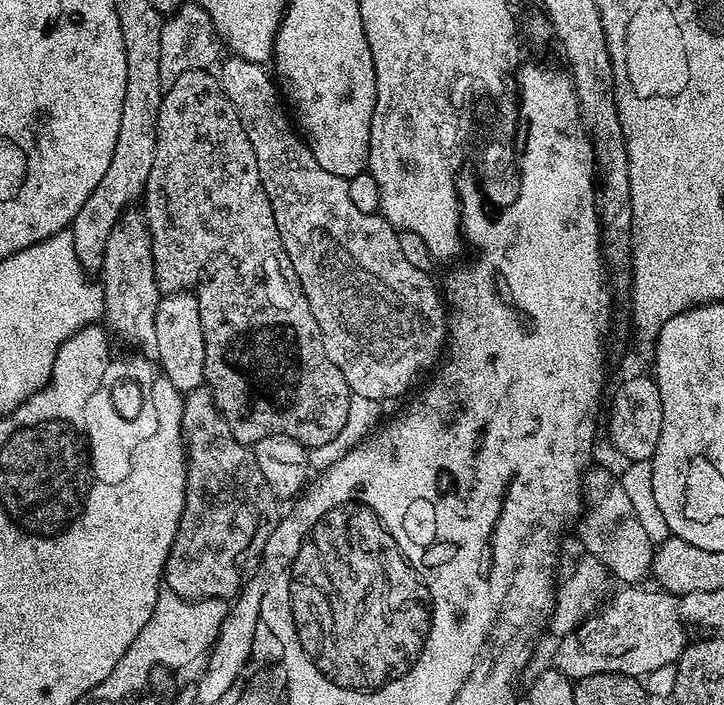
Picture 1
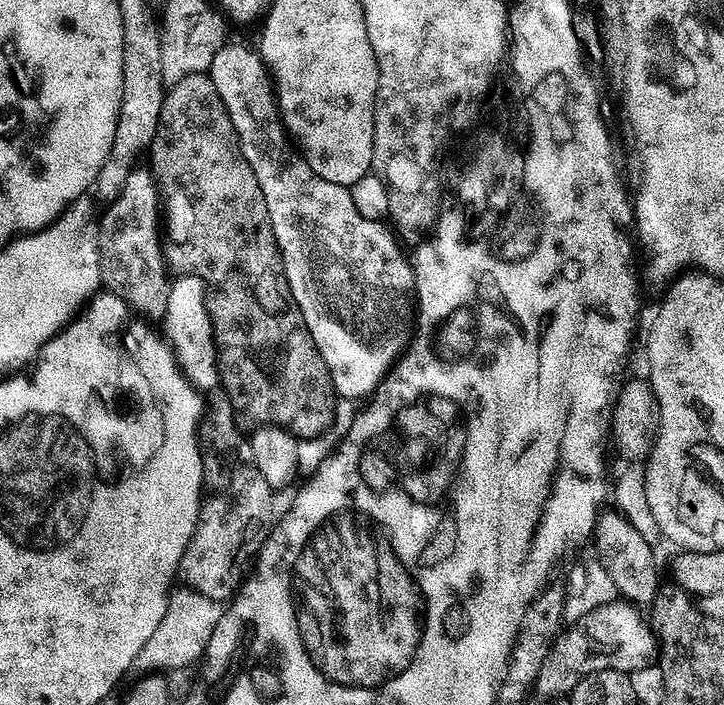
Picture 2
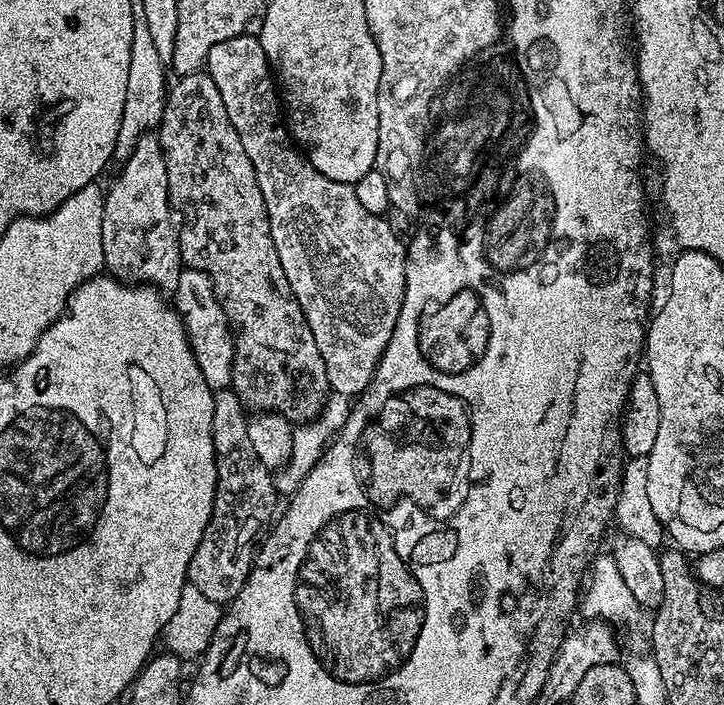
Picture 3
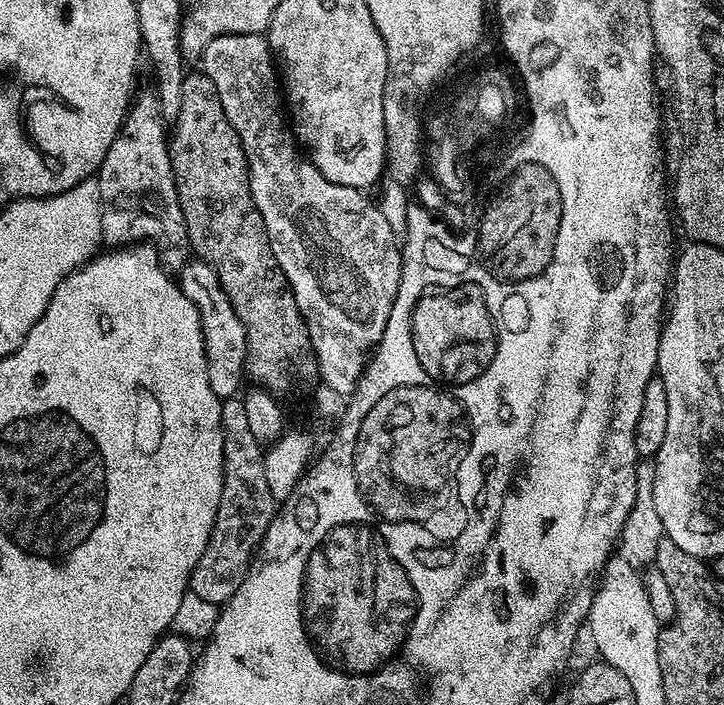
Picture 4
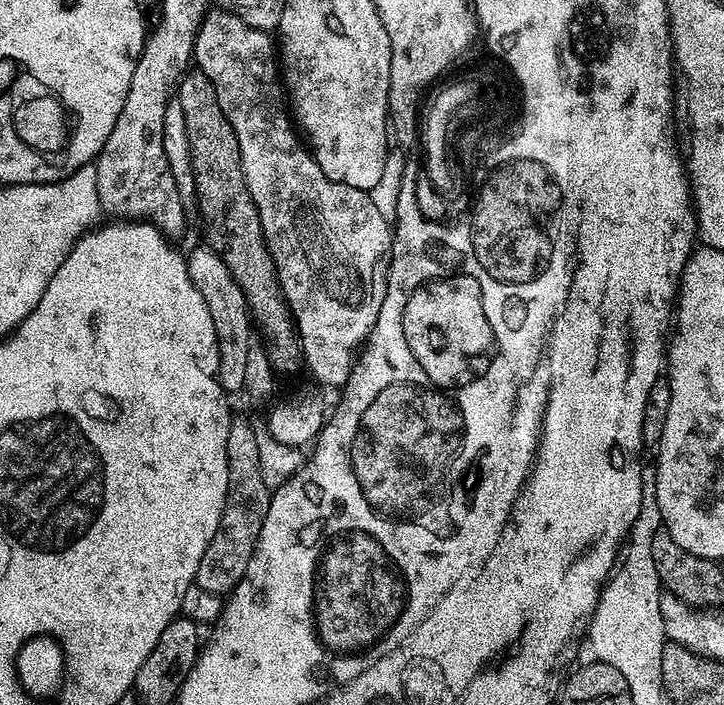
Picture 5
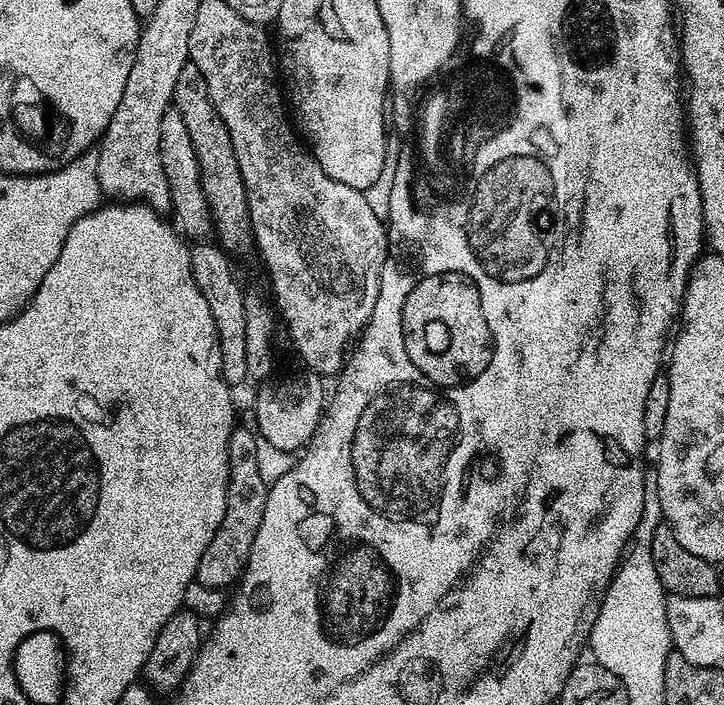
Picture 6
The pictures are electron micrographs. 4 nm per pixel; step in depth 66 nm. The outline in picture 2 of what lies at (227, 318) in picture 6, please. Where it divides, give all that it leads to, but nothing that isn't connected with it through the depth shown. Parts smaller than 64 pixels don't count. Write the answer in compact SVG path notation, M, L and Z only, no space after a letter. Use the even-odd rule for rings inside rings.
M176 276L171 281L162 327L164 327L163 339L176 356L176 365L180 367L182 375L201 393L211 392L220 383L220 368L216 364L216 339L212 333L203 278Z

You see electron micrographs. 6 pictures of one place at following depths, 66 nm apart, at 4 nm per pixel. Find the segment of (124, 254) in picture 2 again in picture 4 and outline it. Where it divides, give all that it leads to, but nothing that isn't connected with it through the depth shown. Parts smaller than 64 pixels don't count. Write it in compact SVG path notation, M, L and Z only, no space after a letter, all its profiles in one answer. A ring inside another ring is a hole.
M148 90L133 99L124 125L95 177L100 195L102 240L108 246L131 246L141 242L158 249L159 263L169 273L179 273L190 256L186 218L178 202L176 175L168 153L170 136L160 115L160 98Z

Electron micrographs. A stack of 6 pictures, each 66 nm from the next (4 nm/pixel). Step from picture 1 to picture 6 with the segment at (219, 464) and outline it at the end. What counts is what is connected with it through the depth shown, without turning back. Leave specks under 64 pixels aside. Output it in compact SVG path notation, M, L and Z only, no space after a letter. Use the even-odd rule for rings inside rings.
M243 426L233 428L230 434L226 514L222 514L222 522L218 530L214 530L214 538L210 538L206 554L202 554L202 562L198 562L195 581L202 586L231 589L248 565L250 546L254 546L254 534L258 534L258 526L262 526L262 513L266 511L270 487L262 480L258 470L256 438L255 431Z

